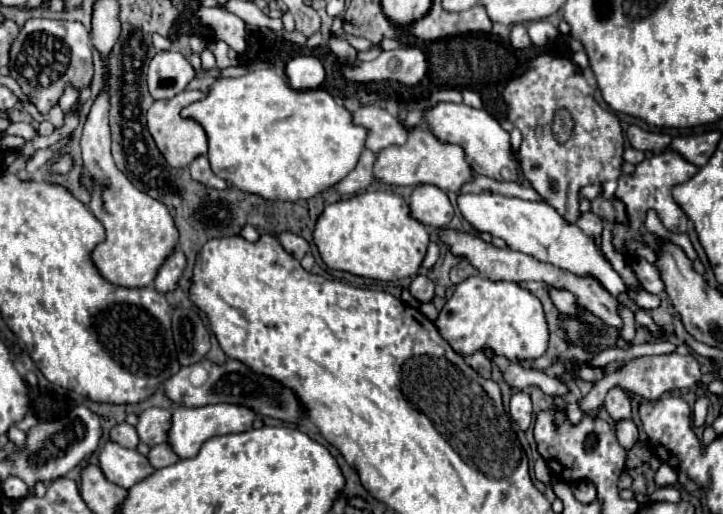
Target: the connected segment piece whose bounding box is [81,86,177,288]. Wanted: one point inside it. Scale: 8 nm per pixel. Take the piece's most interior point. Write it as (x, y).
(141, 235)

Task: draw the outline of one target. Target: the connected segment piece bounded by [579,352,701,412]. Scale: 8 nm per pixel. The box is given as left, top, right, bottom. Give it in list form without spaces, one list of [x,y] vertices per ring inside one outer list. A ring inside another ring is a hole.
[[[677,352],[667,354],[667,356],[641,356],[641,358],[633,358],[633,360],[615,360],[615,362],[605,364],[601,368],[601,372],[603,372],[603,378],[593,382],[593,388],[589,390],[589,394],[579,402],[583,412],[597,410],[603,404],[607,390],[617,384],[621,384],[625,390],[629,390],[641,398],[657,400],[665,392],[671,392],[675,388],[691,388],[701,382],[701,372],[699,372],[697,360],[691,354],[681,356]]]

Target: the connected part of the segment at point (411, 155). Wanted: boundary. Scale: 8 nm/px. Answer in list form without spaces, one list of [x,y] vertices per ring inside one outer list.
[[[407,126],[407,130],[409,138],[403,146],[389,146],[377,154],[377,160],[373,164],[373,174],[377,180],[389,186],[433,184],[445,192],[457,192],[465,182],[471,180],[471,168],[461,146],[441,142],[431,134],[431,130],[419,126]]]

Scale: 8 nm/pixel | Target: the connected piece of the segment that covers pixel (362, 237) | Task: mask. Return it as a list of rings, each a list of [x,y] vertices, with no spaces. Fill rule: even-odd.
[[[373,190],[325,206],[315,222],[313,242],[323,262],[333,270],[373,280],[399,280],[417,274],[425,258],[429,232],[409,216],[409,206],[399,194]]]

